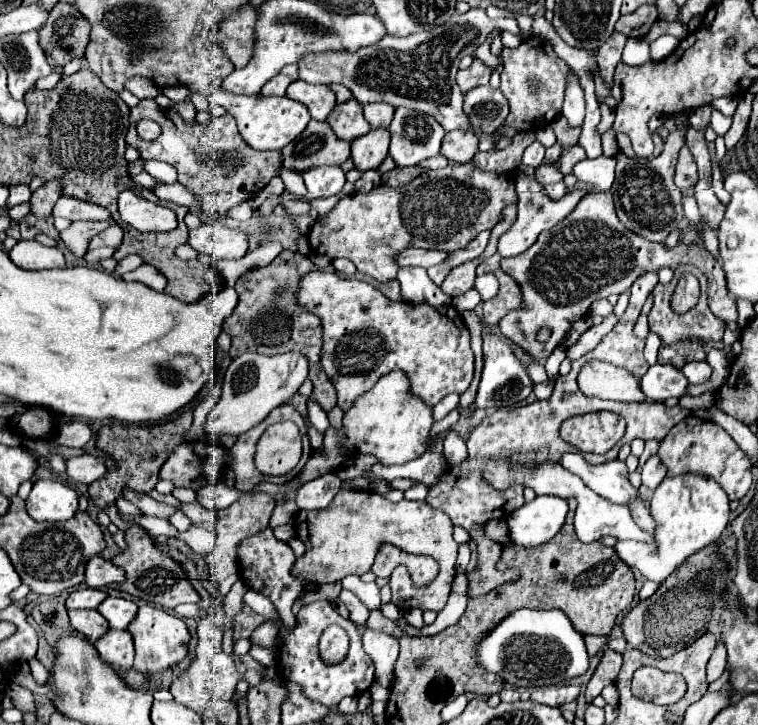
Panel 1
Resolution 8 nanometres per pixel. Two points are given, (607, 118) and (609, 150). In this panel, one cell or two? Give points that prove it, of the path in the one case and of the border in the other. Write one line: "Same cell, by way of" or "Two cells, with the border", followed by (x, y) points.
Two cells, with the border (602, 134), (608, 131), (609, 129), (613, 128)

